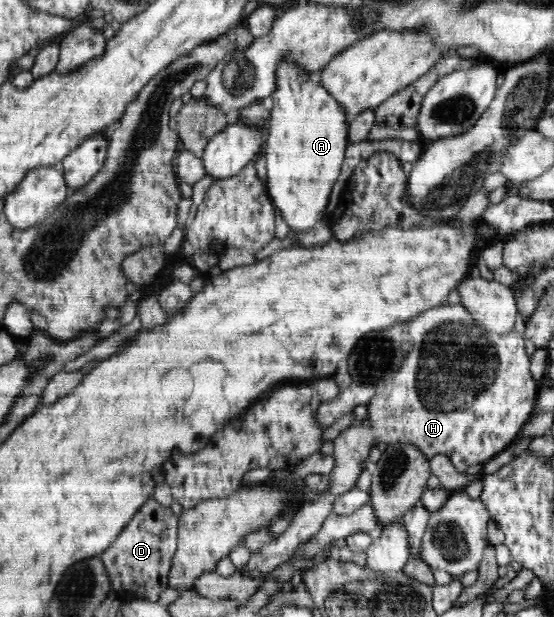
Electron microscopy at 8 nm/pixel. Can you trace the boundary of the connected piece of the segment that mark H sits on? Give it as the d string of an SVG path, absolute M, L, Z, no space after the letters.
M442 302L442 304L435 306L434 308L424 311L423 314L415 316L414 320L408 322L408 326L409 333L413 338L412 350L410 350L406 355L406 358L403 360L403 365L393 374L393 377L387 379L386 384L380 388L380 392L378 391L377 395L374 395L373 399L366 405L368 419L362 421L355 419L348 428L343 430L333 440L335 446L333 457L335 461L334 470L328 475L328 490L324 490L318 494L310 504L304 504L304 507L300 508L300 511L295 515L294 521L290 522L288 529L280 535L276 541L271 541L260 551L251 554L250 560L242 568L245 573L239 573L242 577L250 577L253 579L267 575L272 569L275 569L278 565L281 565L292 555L296 554L295 549L299 544L304 543L305 541L308 542L310 538L318 534L320 528L322 528L326 521L326 518L334 512L333 505L337 502L337 499L342 497L344 494L355 490L356 482L369 462L368 454L370 454L370 446L376 446L378 442L383 442L384 444L392 444L392 441L407 441L408 444L411 442L412 444L415 444L417 448L423 452L423 455L427 456L427 458L431 459L432 456L436 456L436 454L445 454L450 459L450 463L454 465L454 469L456 469L457 472L469 476L469 478L472 479L476 476L473 472L480 472L481 467L488 463L490 458L494 458L498 452L502 452L506 446L510 446L510 444L518 438L522 426L528 422L529 418L534 413L535 399L538 395L538 381L535 380L530 373L530 356L528 356L526 349L524 349L525 338L521 326L502 334L490 332L478 325L478 323L472 319L472 315L468 314L465 308L460 306L460 303L457 305L450 305L448 302Z

